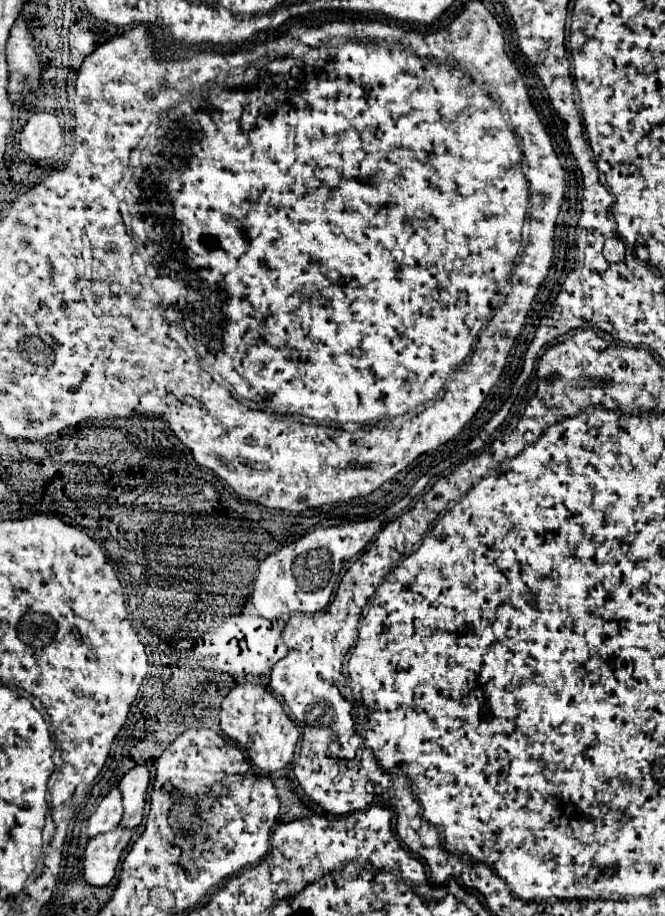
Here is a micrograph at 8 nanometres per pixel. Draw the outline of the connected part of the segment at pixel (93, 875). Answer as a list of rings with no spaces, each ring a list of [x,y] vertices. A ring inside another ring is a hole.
[[[116,827],[112,833],[102,833],[88,841],[84,851],[84,881],[94,887],[108,885],[120,863],[120,855],[130,843],[134,831]]]

